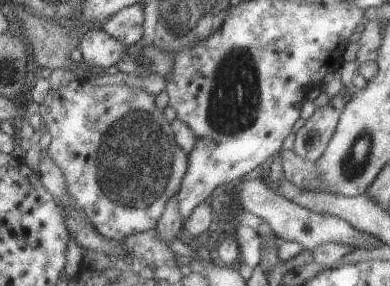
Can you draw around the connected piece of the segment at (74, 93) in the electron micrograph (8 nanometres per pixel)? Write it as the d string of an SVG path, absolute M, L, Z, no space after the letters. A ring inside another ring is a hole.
M74 80L72 84L66 84L64 88L58 88L58 92L50 90L45 101L41 104L41 120L46 123L48 131L51 135L51 143L49 144L48 152L54 164L60 166L66 178L66 186L68 186L68 194L72 196L72 204L76 210L82 210L82 214L92 222L103 236L110 240L123 241L126 238L138 232L146 232L146 230L157 229L157 226L162 218L162 214L166 212L166 204L170 202L172 196L176 196L181 191L183 186L184 176L186 176L186 168L189 167L189 157L186 152L180 148L180 144L176 142L172 122L168 122L164 118L162 109L158 109L155 102L156 94L148 94L144 88L130 87L121 84L108 84L106 86L92 86L86 81Z

